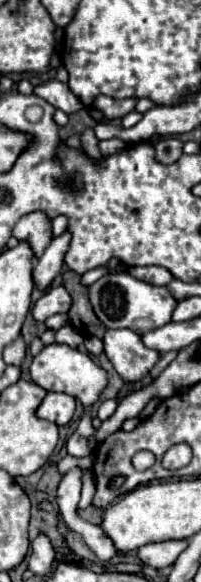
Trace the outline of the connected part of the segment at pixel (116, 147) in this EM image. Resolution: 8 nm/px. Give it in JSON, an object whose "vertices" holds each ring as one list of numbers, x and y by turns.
{"vertices":[[107,139,107,141,101,141,101,143,99,143,99,149,101,149,101,153,107,157,107,155,111,155,111,153,117,153,117,151,125,149,125,143,123,143,121,139]]}

